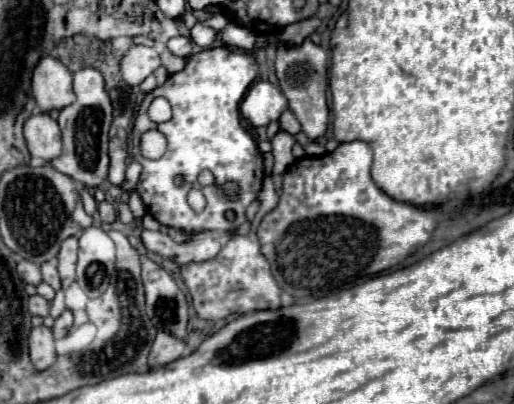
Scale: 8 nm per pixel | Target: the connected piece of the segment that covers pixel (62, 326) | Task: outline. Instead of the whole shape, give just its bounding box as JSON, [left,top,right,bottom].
[52,310,72,338]

